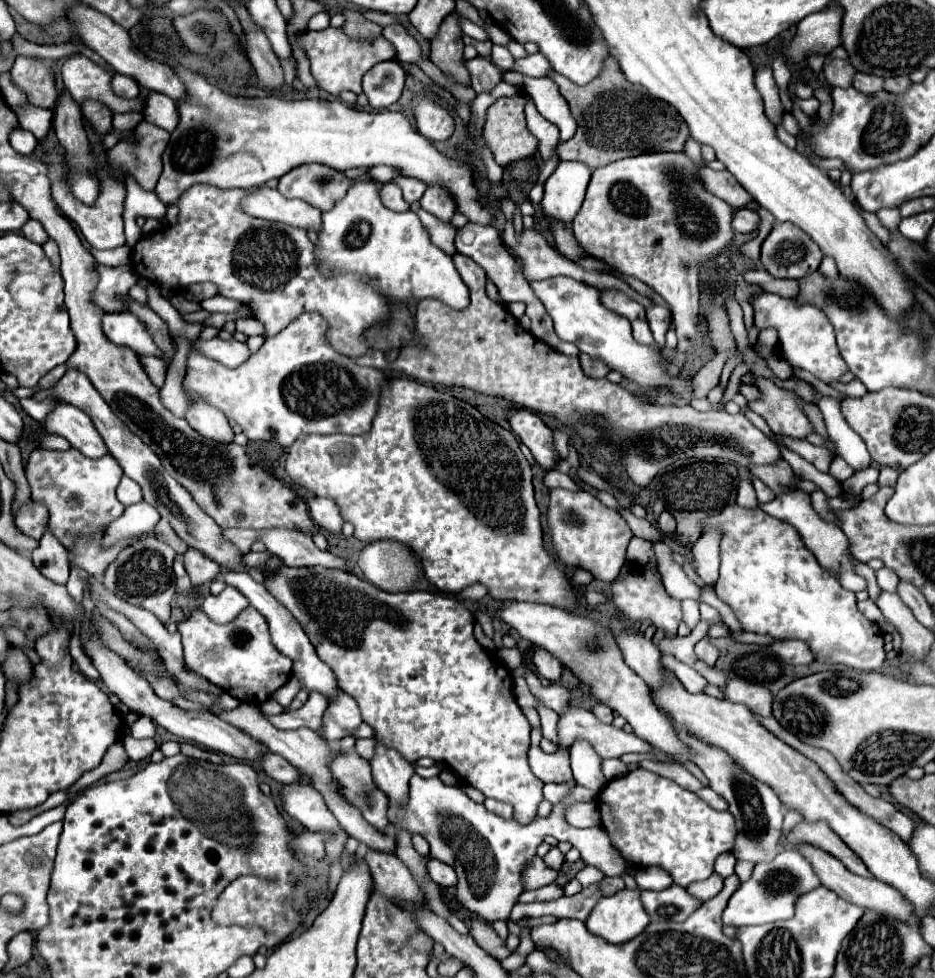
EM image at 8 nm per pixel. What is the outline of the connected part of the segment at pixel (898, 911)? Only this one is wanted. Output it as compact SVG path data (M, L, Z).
M803 844L803 846L799 846L799 852L811 862L811 866L813 866L815 874L819 876L821 884L823 884L825 888L833 890L835 894L839 894L843 900L847 900L847 902L851 902L851 904L857 904L857 906L863 906L863 908L867 908L867 910L877 910L877 912L881 912L881 914L893 916L893 918L903 920L903 922L907 922L907 924L919 924L919 918L915 916L913 906L911 906L893 886L889 886L889 884L885 884L885 882L879 882L879 880L875 880L875 878L863 878L863 876L851 874L837 858L833 858L831 854L823 852L823 850L815 848L815 846Z

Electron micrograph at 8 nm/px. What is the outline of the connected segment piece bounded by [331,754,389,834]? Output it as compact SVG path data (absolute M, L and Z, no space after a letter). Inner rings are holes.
M341 754L331 762L333 780L343 796L359 806L363 818L381 834L389 834L387 796L373 784L371 766L357 754Z

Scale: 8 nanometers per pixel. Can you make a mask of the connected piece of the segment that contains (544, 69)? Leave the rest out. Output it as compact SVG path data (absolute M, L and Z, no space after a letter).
M537 52L533 56L527 56L523 60L517 60L517 72L525 74L525 76L541 78L541 76L549 76L551 64L547 64L547 58L541 52Z

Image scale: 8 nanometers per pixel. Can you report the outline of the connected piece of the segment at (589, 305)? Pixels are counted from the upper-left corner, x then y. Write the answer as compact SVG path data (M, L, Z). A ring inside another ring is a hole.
M567 276L535 280L535 282L531 282L531 288L533 288L535 296L543 302L547 314L551 316L551 320L555 324L555 332L561 340L573 342L581 352L607 362L613 370L621 372L623 378L637 382L647 392L655 390L655 388L661 388L661 390L667 388L667 390L673 390L679 398L691 396L691 382L671 376L661 364L659 350L651 350L649 346L637 344L631 336L629 320L607 310L599 302L597 288L593 288L585 282L567 278Z

